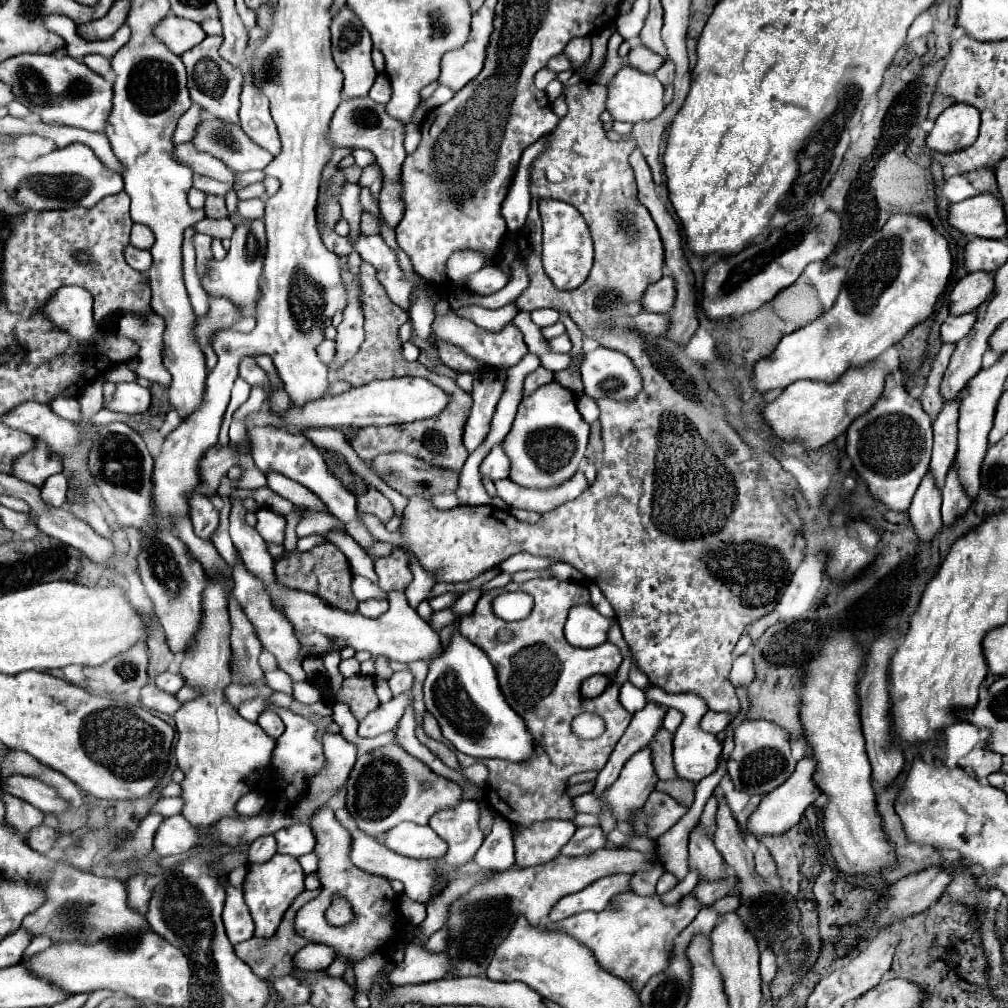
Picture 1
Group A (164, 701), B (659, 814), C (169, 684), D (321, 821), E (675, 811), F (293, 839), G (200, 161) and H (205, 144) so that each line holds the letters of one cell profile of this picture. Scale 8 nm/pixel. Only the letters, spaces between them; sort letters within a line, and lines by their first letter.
A
B E
C
D
F
G
H

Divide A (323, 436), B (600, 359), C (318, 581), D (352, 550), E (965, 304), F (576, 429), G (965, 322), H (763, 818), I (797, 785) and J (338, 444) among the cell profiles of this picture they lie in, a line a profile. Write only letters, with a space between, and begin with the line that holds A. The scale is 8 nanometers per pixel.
A J
B
C
D
E
F
G
H I

